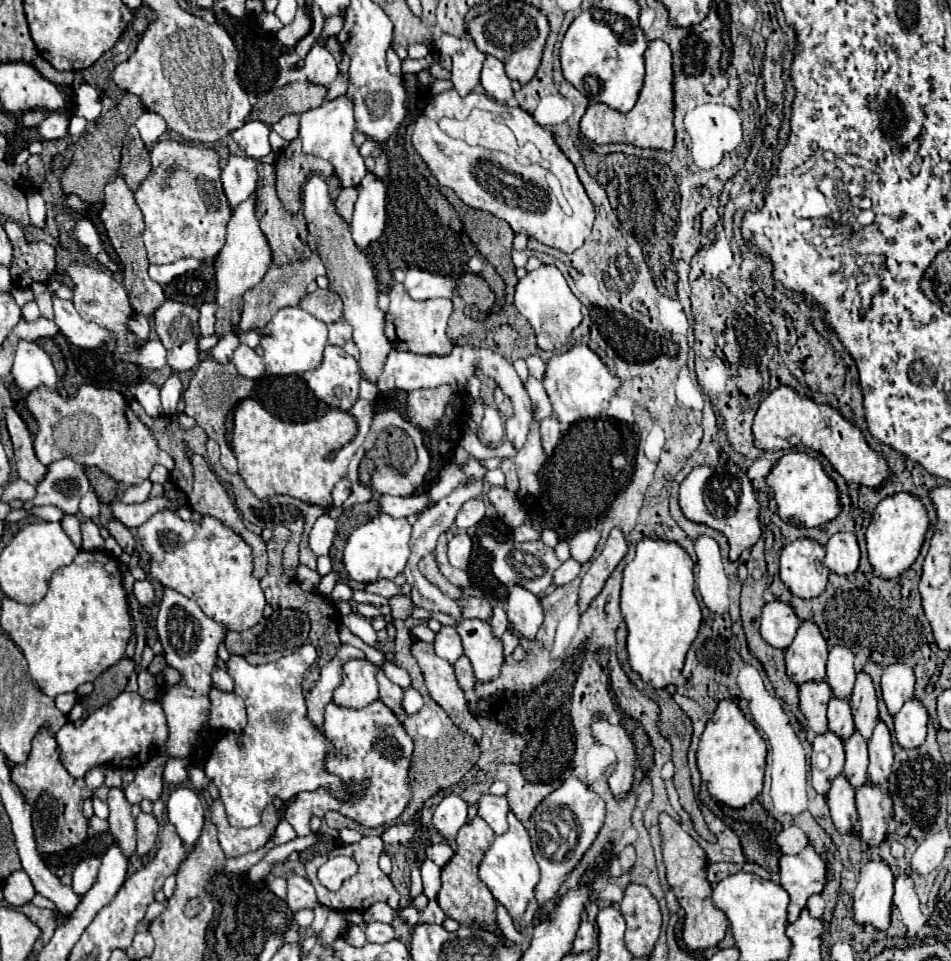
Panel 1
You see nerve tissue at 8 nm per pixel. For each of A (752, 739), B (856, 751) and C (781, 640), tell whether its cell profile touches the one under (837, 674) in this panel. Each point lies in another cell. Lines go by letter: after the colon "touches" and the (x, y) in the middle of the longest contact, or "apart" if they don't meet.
A: apart
B: apart
C: apart

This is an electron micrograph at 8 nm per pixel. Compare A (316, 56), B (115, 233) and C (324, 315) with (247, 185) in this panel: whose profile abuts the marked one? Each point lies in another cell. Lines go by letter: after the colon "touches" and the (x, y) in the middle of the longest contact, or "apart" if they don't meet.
A: apart
B: apart
C: apart

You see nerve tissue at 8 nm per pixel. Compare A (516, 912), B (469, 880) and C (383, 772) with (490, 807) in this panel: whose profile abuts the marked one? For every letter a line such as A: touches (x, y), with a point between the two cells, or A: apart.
A: touches (508, 824)
B: touches (487, 824)
C: apart

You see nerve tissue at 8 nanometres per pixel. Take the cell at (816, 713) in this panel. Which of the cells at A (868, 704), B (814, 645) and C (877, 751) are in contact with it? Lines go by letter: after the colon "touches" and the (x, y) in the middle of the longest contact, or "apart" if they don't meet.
A: apart
B: touches (812, 679)
C: apart

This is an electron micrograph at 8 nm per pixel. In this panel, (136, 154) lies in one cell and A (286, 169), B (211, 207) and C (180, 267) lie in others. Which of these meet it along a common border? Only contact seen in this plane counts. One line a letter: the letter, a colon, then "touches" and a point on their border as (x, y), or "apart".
A: apart
B: touches (149, 171)
C: apart

